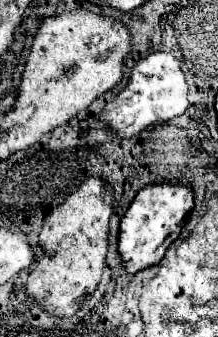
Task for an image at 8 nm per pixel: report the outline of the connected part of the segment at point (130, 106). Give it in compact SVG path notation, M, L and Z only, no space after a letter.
M171 52L149 54L133 66L129 84L107 104L105 112L101 114L101 122L109 130L117 132L119 138L131 138L155 122L167 122L185 114L189 108L187 90L185 74L179 66L179 60Z

